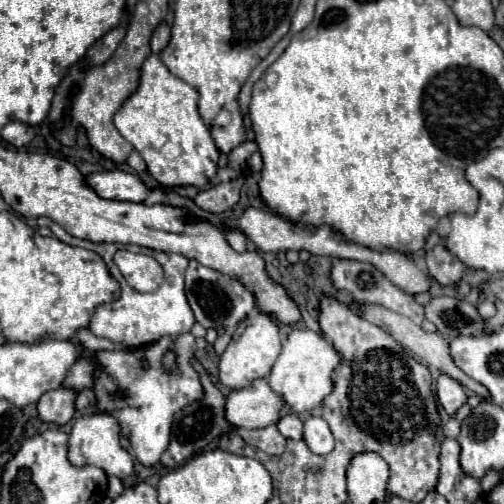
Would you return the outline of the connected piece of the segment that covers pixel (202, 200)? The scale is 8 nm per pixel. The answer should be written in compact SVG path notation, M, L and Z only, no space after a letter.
M236 181L220 183L212 189L200 191L194 199L194 203L206 211L206 213L224 213L230 211L240 199L240 185Z

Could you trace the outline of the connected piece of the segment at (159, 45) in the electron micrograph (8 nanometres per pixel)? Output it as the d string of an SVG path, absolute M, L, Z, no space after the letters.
M160 23L160 25L156 27L156 31L152 33L152 41L150 41L152 53L158 55L158 53L168 45L168 41L170 41L170 27L168 27L166 23Z

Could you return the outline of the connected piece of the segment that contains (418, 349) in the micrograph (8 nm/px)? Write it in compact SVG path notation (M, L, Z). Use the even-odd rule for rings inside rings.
M356 303L358 305L358 309L362 311L362 317L366 319L366 321L370 321L370 323L374 323L374 325L378 325L378 327L382 327L384 331L388 331L406 351L410 351L412 355L416 355L416 357L420 357L422 361L426 361L430 367L436 367L436 369L440 369L442 373L446 373L446 375L450 375L452 379L456 379L456 381L460 381L466 389L470 389L470 391L474 391L478 397L482 397L482 399L488 399L490 395L488 395L488 391L480 385L480 383L476 383L474 379L470 379L468 375L464 375L456 365L454 365L454 361L452 361L452 357L450 357L450 349L448 349L448 341L440 335L440 333L428 333L428 331L422 331L418 325L414 325L408 317L402 317L400 313L394 313L394 311L390 311L390 309L386 309L386 307L380 307L380 305L372 305L372 303L364 303L364 305L360 305L360 303Z

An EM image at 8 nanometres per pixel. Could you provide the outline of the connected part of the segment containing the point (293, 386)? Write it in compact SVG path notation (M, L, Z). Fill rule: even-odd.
M294 327L272 367L272 373L268 375L268 383L296 413L306 413L320 405L322 399L332 393L332 371L338 367L338 363L340 353L324 335L314 333L306 327Z

